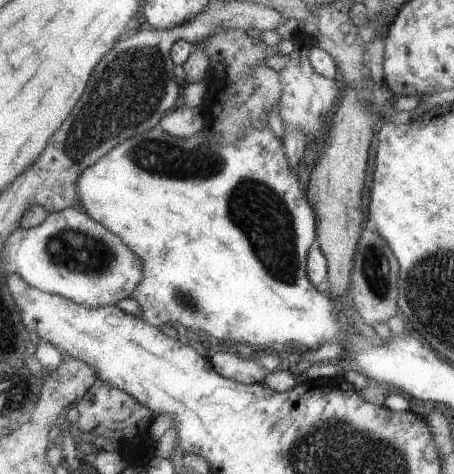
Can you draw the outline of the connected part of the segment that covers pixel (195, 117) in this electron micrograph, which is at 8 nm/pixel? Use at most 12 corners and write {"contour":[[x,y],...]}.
{"contour":[[201,106],[166,113],[157,126],[166,134],[189,139],[203,130]]}

